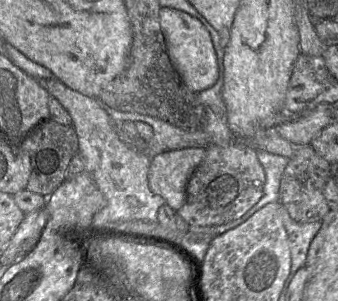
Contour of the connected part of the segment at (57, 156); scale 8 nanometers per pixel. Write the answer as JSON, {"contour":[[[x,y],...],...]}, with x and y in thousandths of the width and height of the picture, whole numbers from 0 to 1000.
{"contour":[[[142,395],[118,412],[56,495],[74,502],[92,535],[92,578],[74,628],[142,654],[195,598],[201,548],[234,498],[231,455],[216,419],[183,415]]]}

